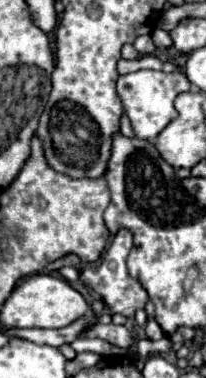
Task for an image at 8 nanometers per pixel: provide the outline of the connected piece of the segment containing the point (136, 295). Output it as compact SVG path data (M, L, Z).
M121 229L113 243L107 247L105 255L103 255L103 261L99 265L99 269L95 271L95 279L93 279L93 291L101 295L103 303L109 307L111 313L123 313L125 317L133 317L137 309L143 309L145 303L149 301L149 295L147 291L143 289L143 285L137 281L137 279L131 279L129 271L127 271L127 255L133 247L133 235L127 231L127 229Z

